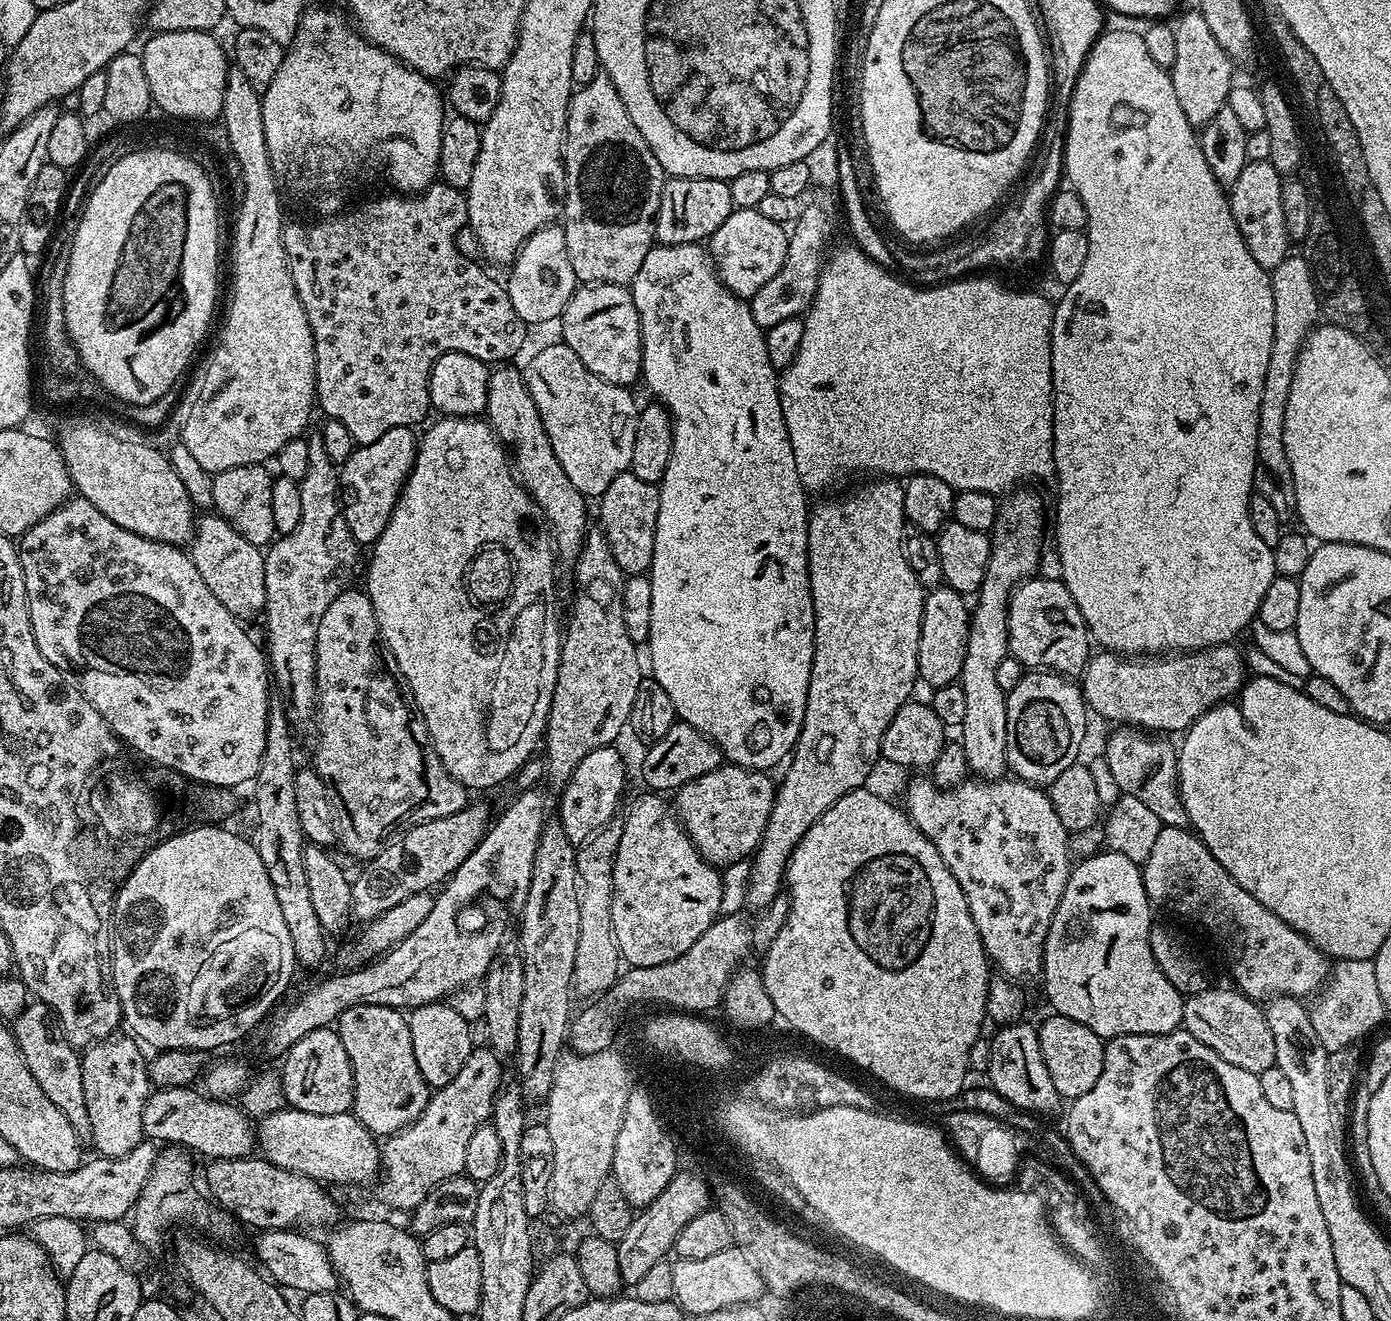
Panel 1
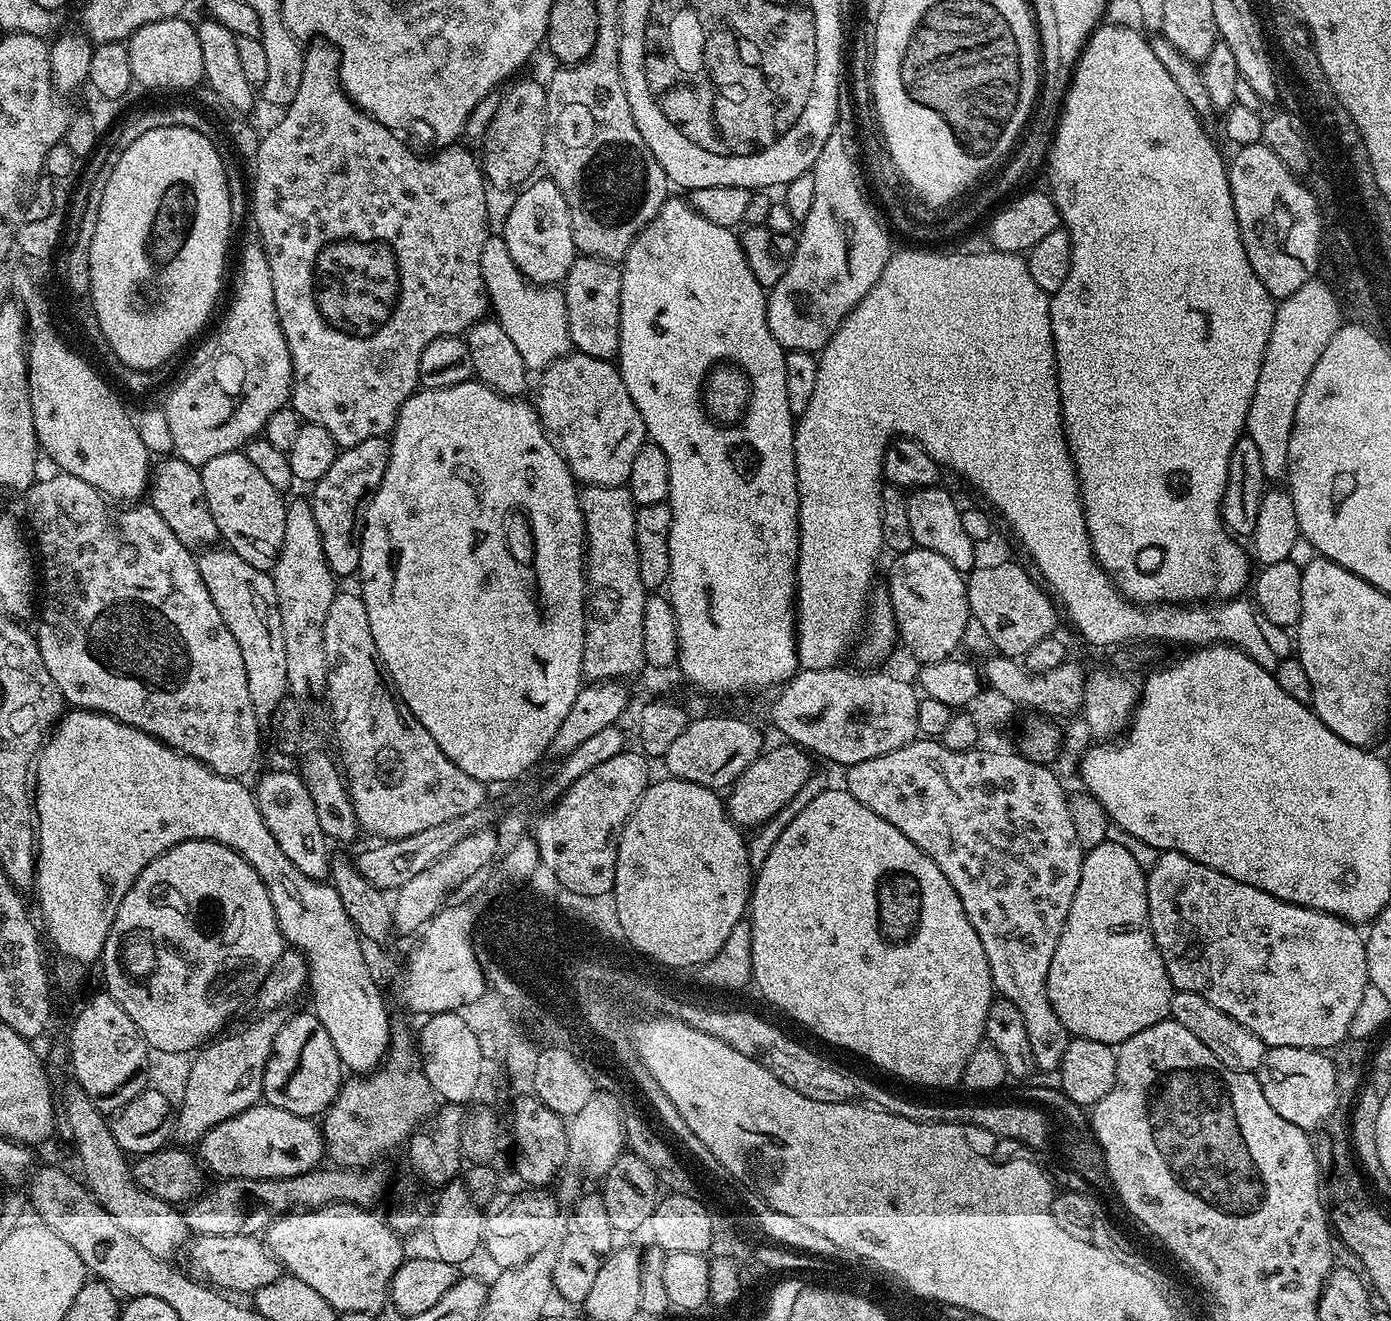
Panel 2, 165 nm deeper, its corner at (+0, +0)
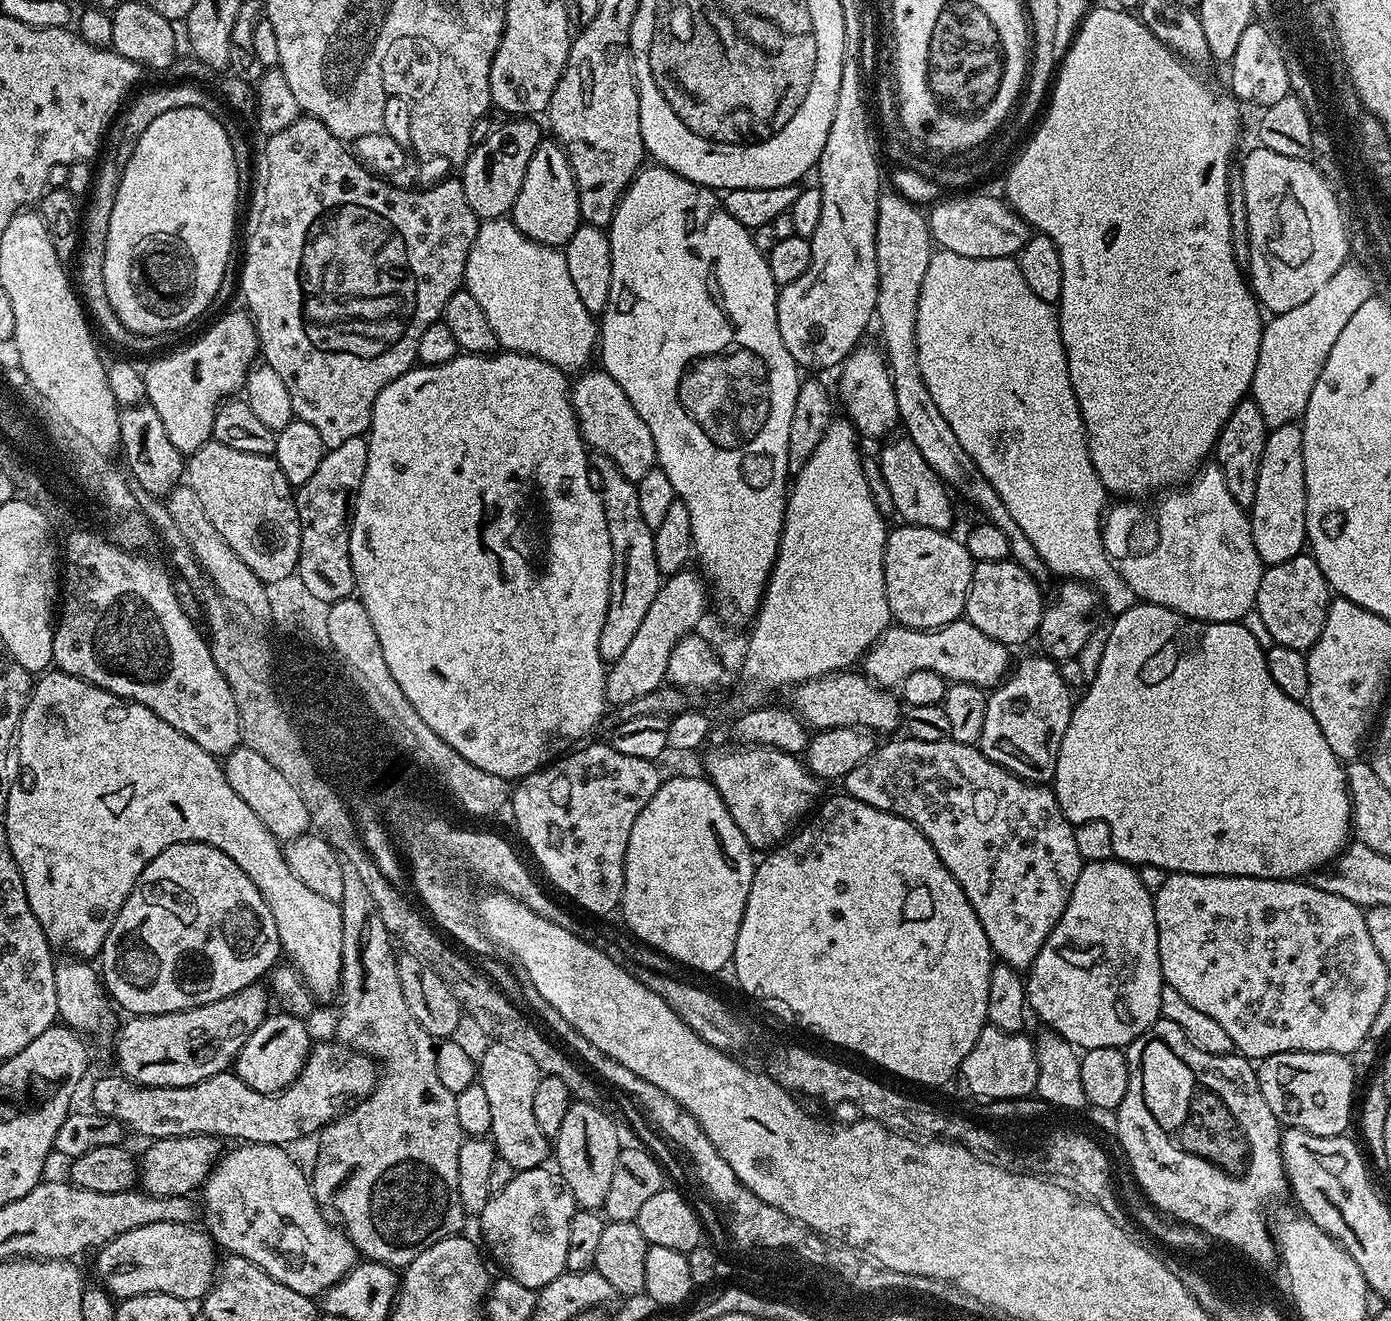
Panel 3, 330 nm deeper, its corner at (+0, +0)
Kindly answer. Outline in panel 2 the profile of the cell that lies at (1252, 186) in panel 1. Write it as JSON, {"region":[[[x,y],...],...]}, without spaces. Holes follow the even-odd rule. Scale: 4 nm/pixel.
{"region":[[[1267,144],[1237,147],[1235,151],[1226,167],[1246,258],[1250,258],[1254,274],[1258,274],[1262,286],[1266,286],[1272,297],[1289,296],[1321,271],[1325,221],[1320,218],[1320,204],[1312,188],[1290,171]]]}

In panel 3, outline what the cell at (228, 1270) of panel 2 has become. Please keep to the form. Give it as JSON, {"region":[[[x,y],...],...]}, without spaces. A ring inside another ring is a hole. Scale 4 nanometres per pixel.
{"region":[[[150,1222],[150,1226],[138,1226],[138,1230],[126,1230],[126,1234],[118,1234],[111,1240],[109,1244],[103,1245],[95,1253],[96,1256],[96,1276],[99,1283],[108,1292],[108,1295],[113,1298],[119,1298],[120,1300],[128,1300],[132,1296],[145,1296],[153,1292],[154,1294],[166,1294],[167,1296],[173,1296],[179,1300],[186,1300],[189,1302],[200,1302],[203,1301],[204,1296],[209,1290],[211,1290],[215,1283],[218,1275],[218,1256],[216,1260],[216,1252],[218,1253],[218,1245],[211,1236],[208,1235],[207,1231],[201,1230],[200,1232],[196,1229],[196,1226],[192,1224],[175,1224],[174,1222]]]}

